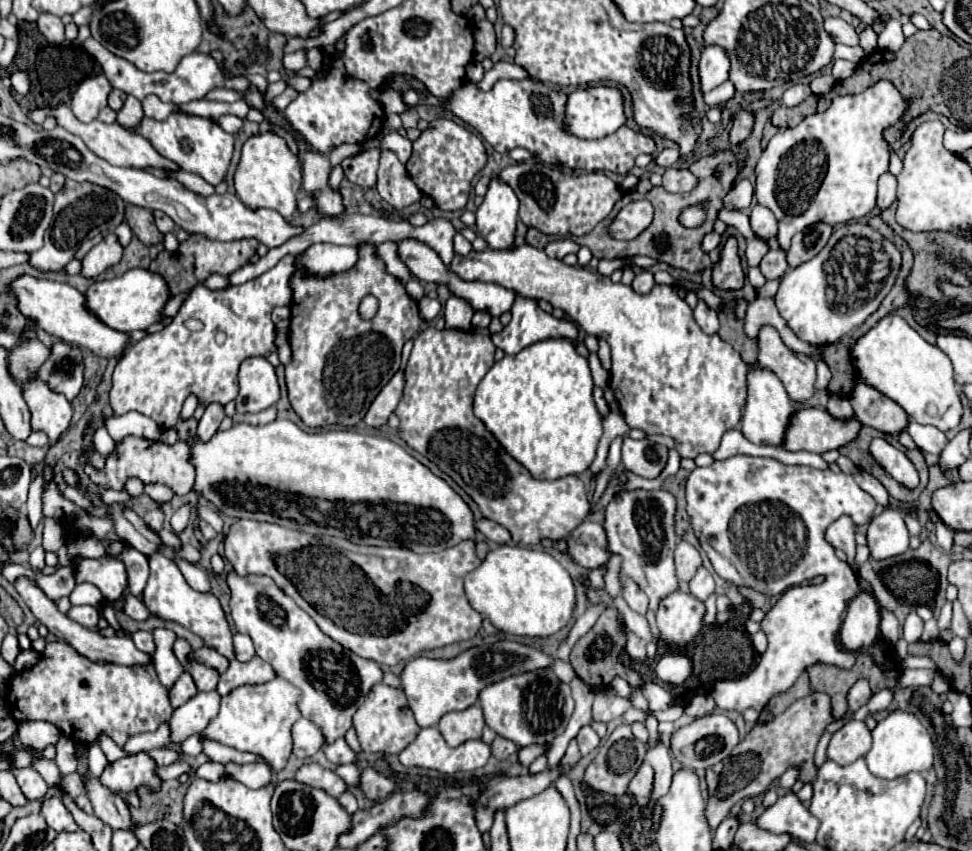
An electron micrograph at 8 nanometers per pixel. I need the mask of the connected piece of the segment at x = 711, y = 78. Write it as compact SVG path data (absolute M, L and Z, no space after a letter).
M712 45L702 51L702 59L698 63L698 75L700 75L700 91L708 93L720 83L728 79L728 57L724 49Z

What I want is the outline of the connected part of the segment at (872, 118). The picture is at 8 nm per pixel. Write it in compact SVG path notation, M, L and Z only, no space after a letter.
M882 79L882 81L874 83L872 87L868 87L866 91L862 91L862 93L858 93L858 95L836 97L836 99L832 101L832 105L830 105L824 113L814 113L814 115L806 117L800 125L796 125L796 127L792 127L792 129L780 129L780 131L770 139L766 151L762 153L762 157L760 157L758 165L756 165L756 201L758 201L760 205L768 207L776 217L782 217L782 219L778 221L778 243L780 243L780 249L782 249L782 251L788 251L788 249L790 249L792 237L794 237L798 231L802 231L804 227L810 227L810 225L820 223L820 221L824 221L824 223L828 223L828 225L848 223L848 221L852 221L852 219L860 219L860 217L868 215L868 213L874 209L874 205L876 205L876 185L878 185L878 177L888 171L890 153L892 153L892 149L890 149L888 143L884 141L884 129L896 125L896 123L906 115L908 107L910 107L910 99L906 99L890 81L884 81L884 79Z

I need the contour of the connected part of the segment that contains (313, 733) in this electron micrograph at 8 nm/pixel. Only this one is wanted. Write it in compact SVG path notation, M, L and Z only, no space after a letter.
M298 719L292 725L292 753L298 759L312 757L322 747L322 733L310 719Z

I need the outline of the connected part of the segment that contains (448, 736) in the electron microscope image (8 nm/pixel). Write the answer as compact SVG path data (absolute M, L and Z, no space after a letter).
M478 703L458 713L446 713L438 721L438 731L442 733L442 737L450 747L458 747L470 739L480 739L482 729L484 729L484 715Z

